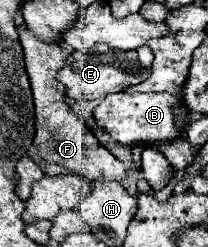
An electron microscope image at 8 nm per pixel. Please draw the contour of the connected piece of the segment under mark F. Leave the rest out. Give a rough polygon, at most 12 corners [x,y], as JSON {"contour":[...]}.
{"contour":[[24,25],[36,107],[28,157],[44,175],[124,181],[126,167],[64,103],[62,45]]}

